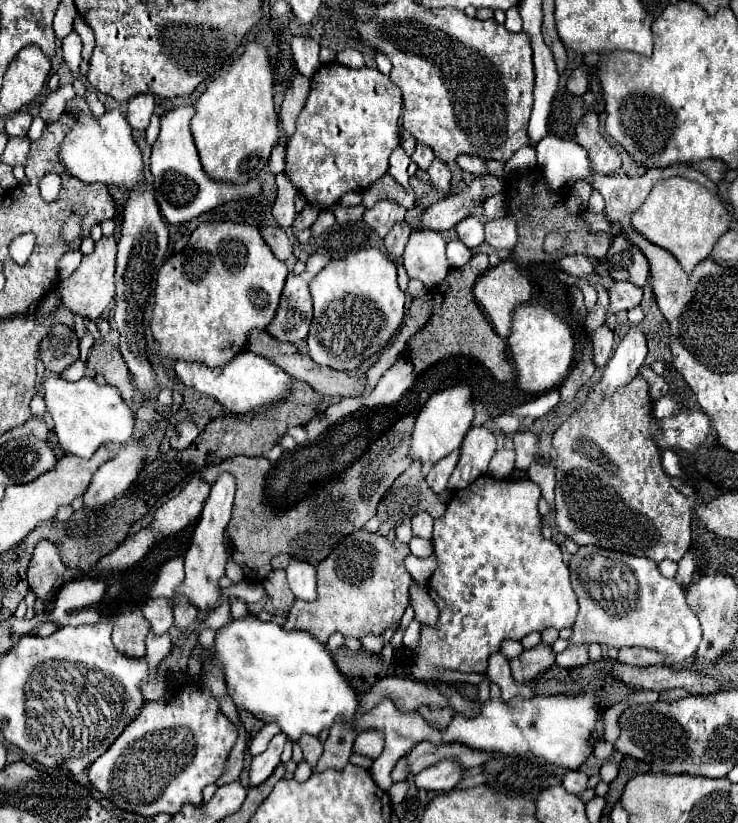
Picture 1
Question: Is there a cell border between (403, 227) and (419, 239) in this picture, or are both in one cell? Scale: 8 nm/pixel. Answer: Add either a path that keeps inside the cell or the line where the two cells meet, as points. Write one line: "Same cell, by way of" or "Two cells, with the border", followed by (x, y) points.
Two cells, with the border (400, 261), (401, 257), (403, 256), (406, 244), (408, 243), (410, 234), (413, 232), (413, 229)

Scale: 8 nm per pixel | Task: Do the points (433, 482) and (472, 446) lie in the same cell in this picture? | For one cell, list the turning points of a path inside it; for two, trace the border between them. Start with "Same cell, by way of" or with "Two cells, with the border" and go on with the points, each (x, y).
Two cells, with the border (449, 491), (448, 482), (450, 476), (452, 475), (452, 472), (455, 470), (456, 464), (458, 463), (460, 455), (459, 449)

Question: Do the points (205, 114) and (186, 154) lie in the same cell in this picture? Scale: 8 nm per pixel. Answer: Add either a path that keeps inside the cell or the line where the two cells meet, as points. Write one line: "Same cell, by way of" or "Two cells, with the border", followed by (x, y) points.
Two cells, with the border (194, 105), (195, 114), (191, 121), (191, 133), (206, 174), (217, 181), (233, 182), (234, 184), (241, 185), (256, 179)

